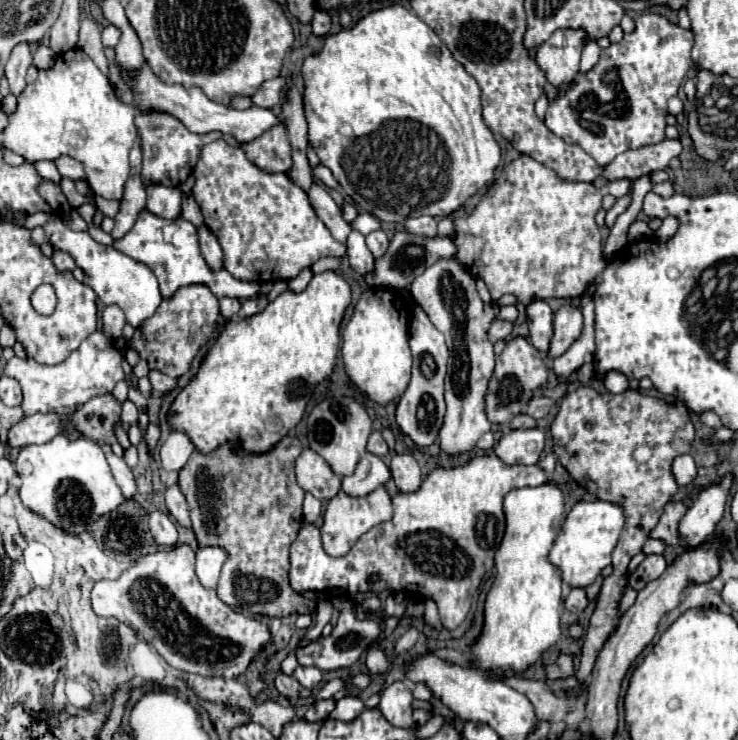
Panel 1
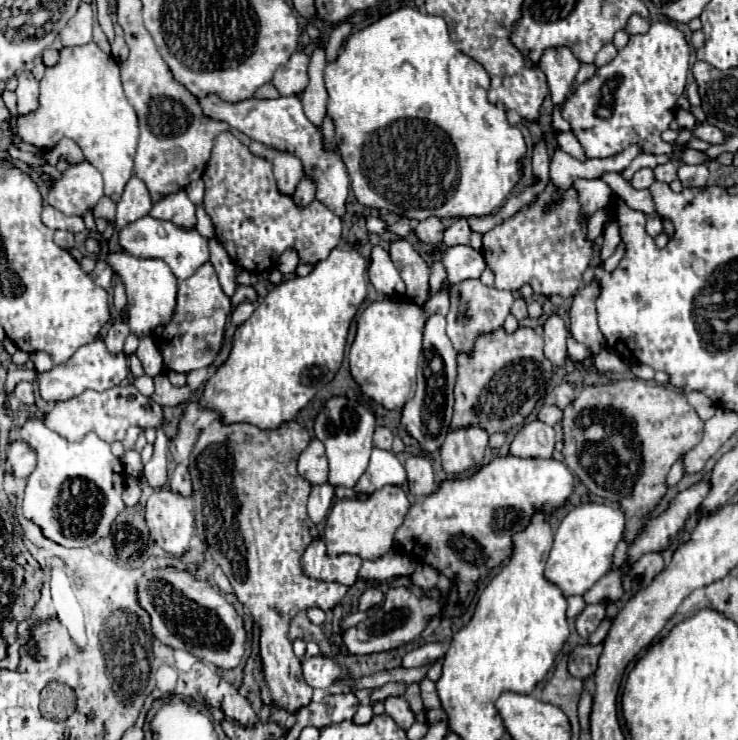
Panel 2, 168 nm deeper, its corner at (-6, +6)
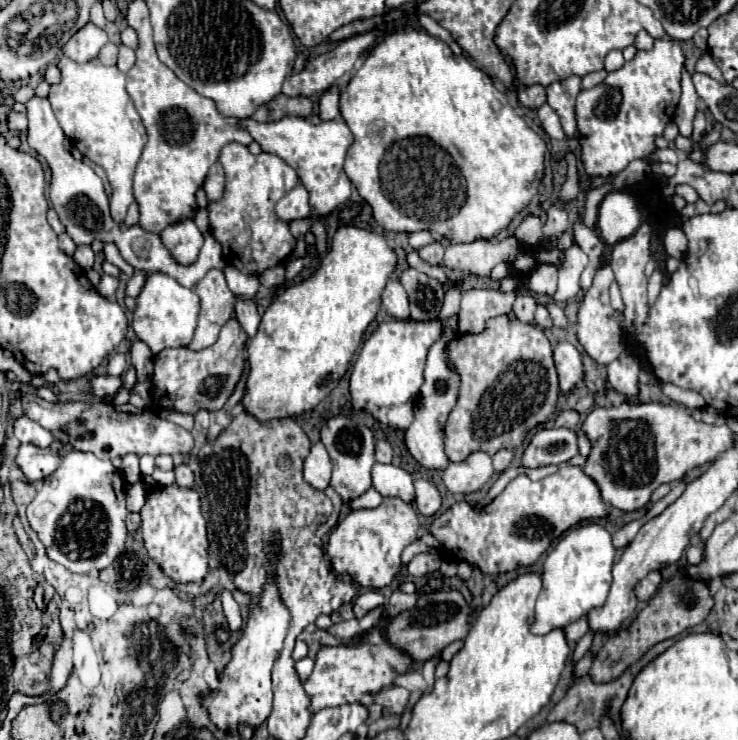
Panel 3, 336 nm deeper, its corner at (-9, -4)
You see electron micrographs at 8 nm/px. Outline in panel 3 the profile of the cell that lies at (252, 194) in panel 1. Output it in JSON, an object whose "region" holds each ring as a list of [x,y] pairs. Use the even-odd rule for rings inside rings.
{"region":[[[228,143],[220,151],[220,163],[226,173],[224,197],[208,205],[210,233],[222,243],[226,263],[238,267],[246,275],[260,275],[276,263],[284,263],[296,245],[288,223],[280,221],[274,207],[278,199],[298,185],[298,175],[280,157],[270,153],[252,155],[246,145]]]}

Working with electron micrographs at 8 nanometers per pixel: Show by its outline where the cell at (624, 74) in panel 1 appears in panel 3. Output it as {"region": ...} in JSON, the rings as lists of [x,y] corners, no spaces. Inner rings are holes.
{"region":[[[656,39],[650,51],[638,51],[632,61],[626,61],[618,71],[608,73],[608,77],[586,91],[580,91],[576,99],[576,123],[578,141],[582,151],[582,163],[590,177],[610,177],[628,167],[634,159],[648,159],[656,151],[656,137],[662,137],[664,127],[674,119],[674,111],[680,101],[680,79],[684,69],[684,53],[674,39]]]}

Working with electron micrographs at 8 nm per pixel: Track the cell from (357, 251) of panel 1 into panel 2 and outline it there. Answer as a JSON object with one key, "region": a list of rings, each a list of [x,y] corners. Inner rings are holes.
{"region":[[[375,245],[371,249],[371,267],[369,267],[369,279],[373,283],[373,287],[377,289],[377,293],[385,295],[385,297],[403,297],[405,295],[405,283],[397,271],[397,267],[393,265],[389,253]]]}

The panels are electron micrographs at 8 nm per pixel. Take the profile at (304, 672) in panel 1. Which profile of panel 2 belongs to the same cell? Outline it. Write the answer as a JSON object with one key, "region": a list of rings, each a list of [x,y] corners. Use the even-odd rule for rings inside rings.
{"region":[[[317,655],[317,657],[311,657],[311,659],[303,661],[305,681],[313,689],[329,689],[335,681],[339,681],[343,671],[345,669],[333,657]]]}

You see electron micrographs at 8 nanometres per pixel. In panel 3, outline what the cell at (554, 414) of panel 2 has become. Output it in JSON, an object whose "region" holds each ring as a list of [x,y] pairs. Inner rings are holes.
{"region":[[[562,411],[556,421],[554,427],[566,427],[566,429],[576,429],[580,423],[580,415],[576,411]]]}

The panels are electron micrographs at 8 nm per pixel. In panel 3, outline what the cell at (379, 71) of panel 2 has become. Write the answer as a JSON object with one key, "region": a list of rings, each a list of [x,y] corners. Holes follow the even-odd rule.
{"region":[[[406,27],[400,31],[394,31],[384,41],[380,41],[374,49],[370,49],[364,65],[352,75],[346,89],[340,93],[340,113],[354,135],[354,143],[346,155],[344,171],[350,177],[350,181],[354,183],[354,187],[358,189],[360,197],[370,205],[372,215],[382,229],[404,231],[404,233],[426,229],[434,235],[442,235],[442,237],[450,239],[452,243],[490,239],[496,233],[500,233],[502,229],[506,229],[510,225],[510,221],[538,193],[538,185],[540,185],[542,169],[544,169],[544,151],[546,151],[542,139],[524,123],[522,117],[518,117],[514,113],[514,109],[508,103],[506,93],[498,91],[494,81],[484,71],[474,67],[464,55],[456,55],[444,41],[440,41],[438,37],[432,37],[424,29]]]}

